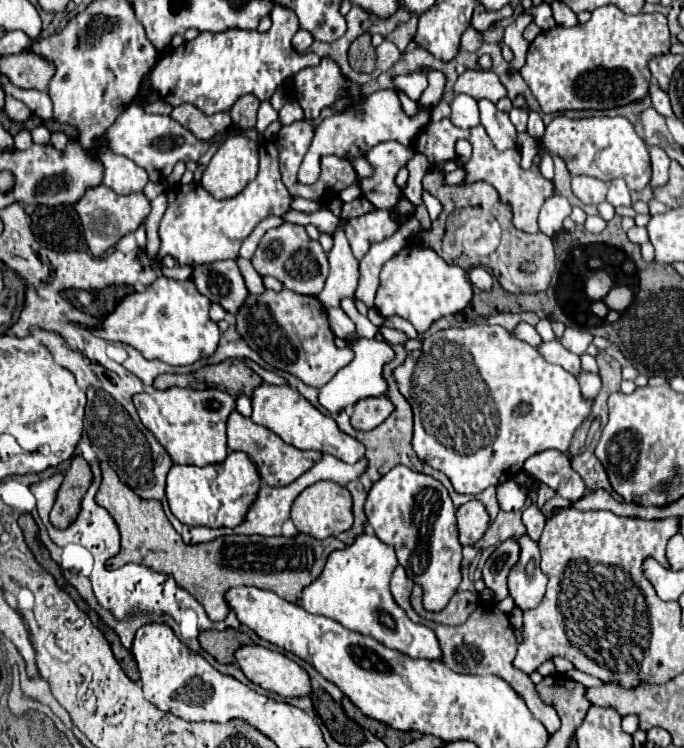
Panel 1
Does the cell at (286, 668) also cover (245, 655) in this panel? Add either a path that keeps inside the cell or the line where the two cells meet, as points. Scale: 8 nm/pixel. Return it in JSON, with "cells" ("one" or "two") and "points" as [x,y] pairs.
{"cells":"one","points":[[265,656]]}

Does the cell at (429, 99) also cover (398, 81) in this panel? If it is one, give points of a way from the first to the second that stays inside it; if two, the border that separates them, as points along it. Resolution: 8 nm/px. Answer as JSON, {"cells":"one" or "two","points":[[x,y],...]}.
{"cells":"two","points":[[418,102],[419,98],[421,97],[421,94],[423,94],[423,92],[427,89],[428,86],[428,80],[426,79],[425,73],[422,71]]}

